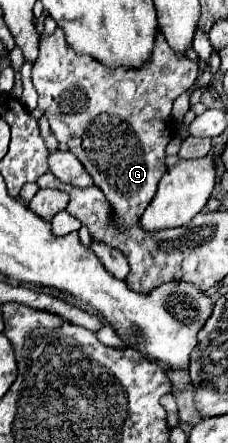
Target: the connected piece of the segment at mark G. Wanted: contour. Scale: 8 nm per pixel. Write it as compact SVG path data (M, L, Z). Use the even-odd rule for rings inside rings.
M62 28L40 40L40 56L32 68L32 84L38 92L38 108L50 120L50 128L58 142L68 144L68 150L82 162L94 184L106 194L114 208L114 218L122 226L138 222L146 206L156 194L156 186L166 172L164 148L172 140L170 110L174 100L190 90L198 76L198 66L190 58L178 58L168 46L164 34L156 36L156 46L150 62L140 70L116 68L110 70L90 56L78 56L66 42Z

